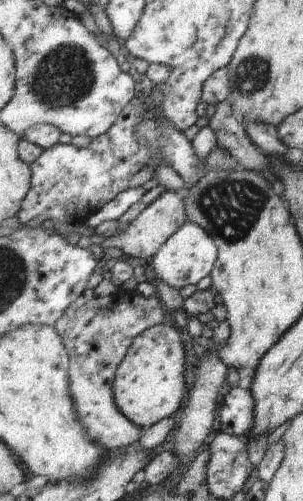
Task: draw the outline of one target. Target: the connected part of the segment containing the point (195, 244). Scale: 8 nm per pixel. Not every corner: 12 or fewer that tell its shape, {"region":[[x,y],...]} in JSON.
{"region":[[188,221],[153,257],[156,277],[184,289],[208,277],[219,249]]}

